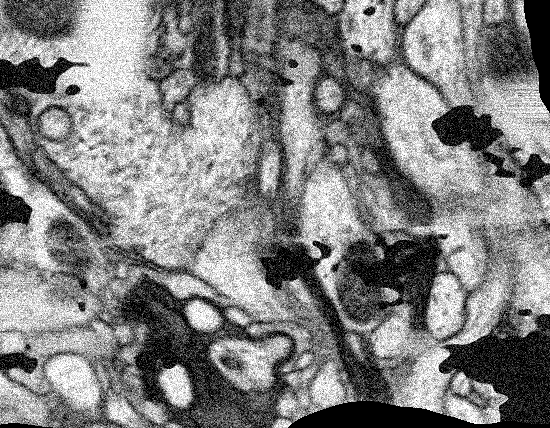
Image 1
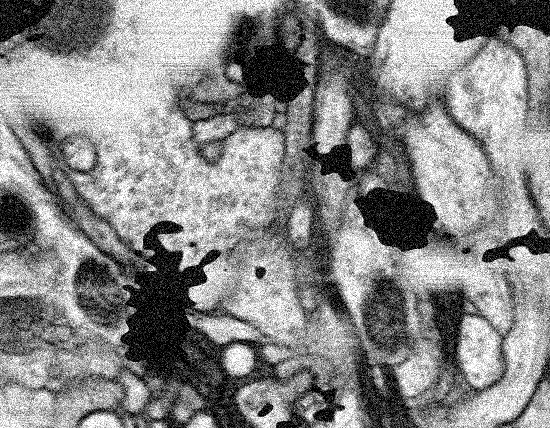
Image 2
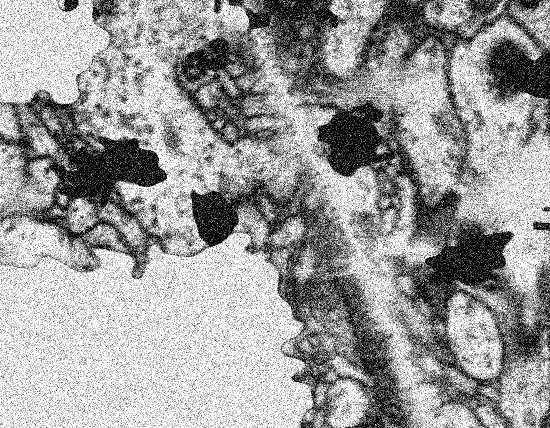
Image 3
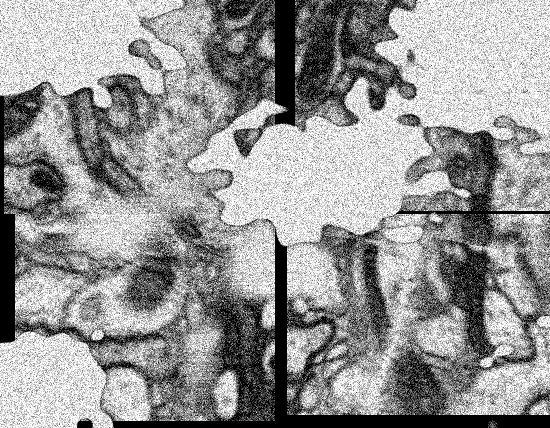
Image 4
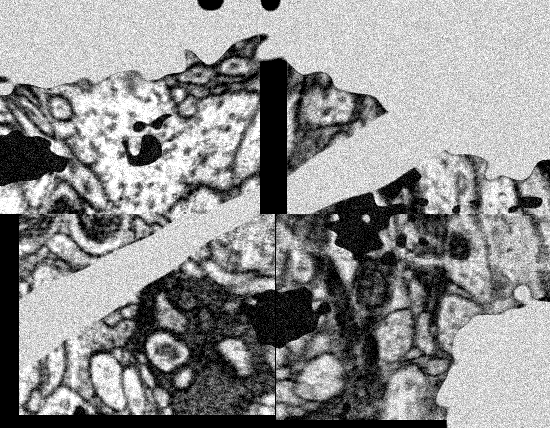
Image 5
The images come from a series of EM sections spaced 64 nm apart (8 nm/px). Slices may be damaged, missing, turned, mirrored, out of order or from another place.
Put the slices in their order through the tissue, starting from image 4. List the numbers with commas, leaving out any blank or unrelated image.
4, 1, 2, 5, 3

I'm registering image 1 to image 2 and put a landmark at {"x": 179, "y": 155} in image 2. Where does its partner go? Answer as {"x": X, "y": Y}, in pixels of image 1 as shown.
{"x": 152, "y": 118}

